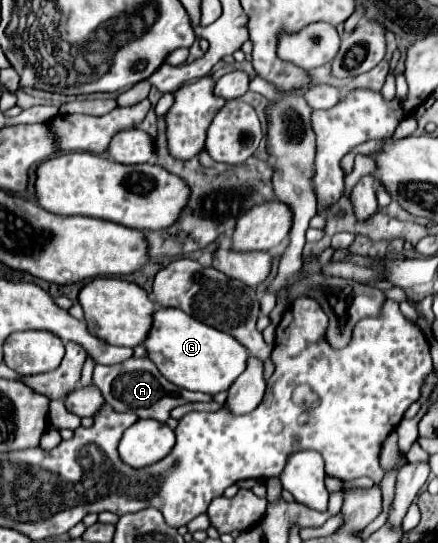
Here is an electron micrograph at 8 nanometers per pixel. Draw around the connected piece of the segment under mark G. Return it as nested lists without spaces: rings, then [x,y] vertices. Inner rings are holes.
[[[157,308],[153,312],[153,324],[147,340],[143,342],[147,358],[159,368],[159,372],[179,388],[217,394],[229,390],[235,378],[245,370],[247,352],[225,332],[193,320],[193,316],[181,312],[179,308]]]

